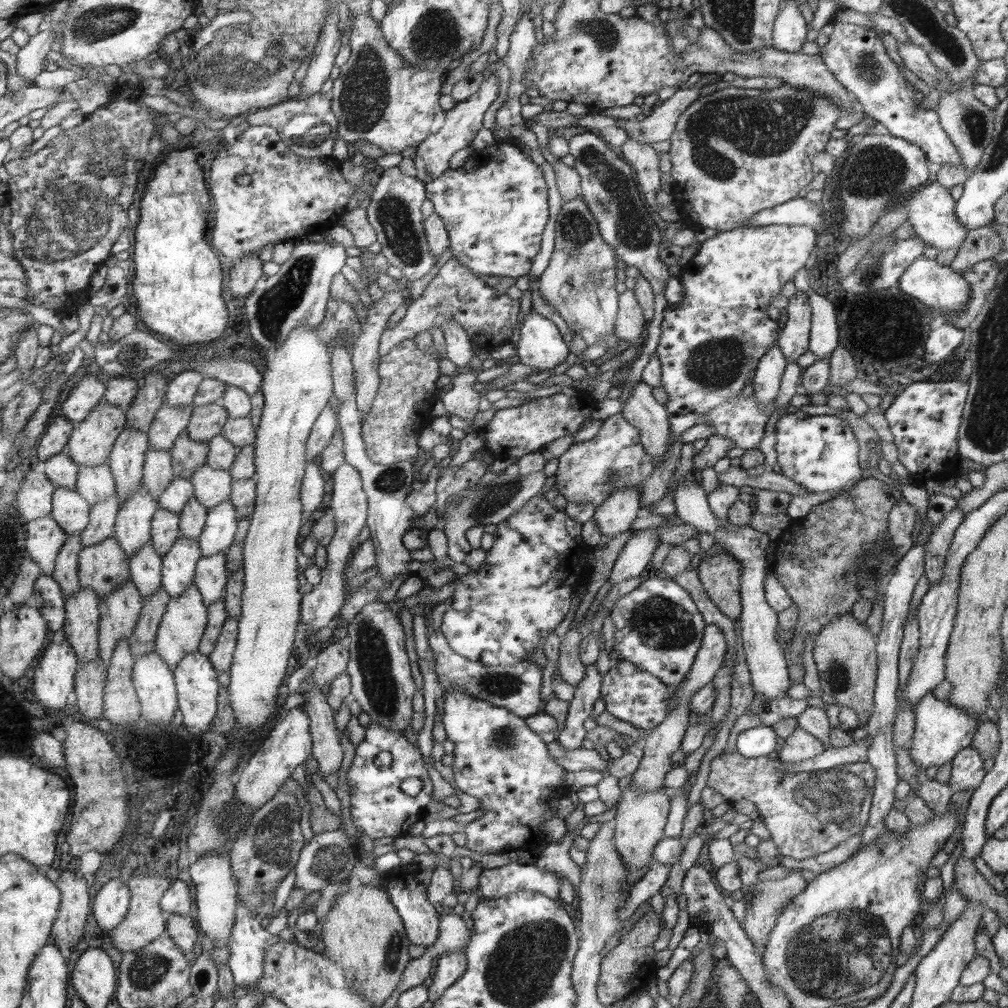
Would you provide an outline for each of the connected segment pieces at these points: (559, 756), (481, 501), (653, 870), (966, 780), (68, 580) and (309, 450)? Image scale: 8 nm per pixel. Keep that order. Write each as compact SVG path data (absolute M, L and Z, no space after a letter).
M556 739L549 744L550 756L560 764L565 771L581 772L582 770L596 770L607 772L605 760L602 758L602 751L594 748L589 750L584 747L578 750L565 749Z
M516 464L507 467L505 472L500 475L507 478L507 483L504 483L501 487L496 484L486 484L485 487L479 487L478 482L475 486L471 486L467 492L463 494L456 494L460 498L460 503L456 507L446 504L444 518L439 519L436 527L444 530L448 537L448 551L447 555L454 562L464 562L466 557L464 556L469 550L469 542L466 538L466 530L472 528L472 526L485 526L487 524L498 524L503 520L506 520L509 516L512 516L517 510L520 510L526 502L528 502L533 496L540 494L541 488L546 482L546 475L544 471L533 472L532 474L523 474L517 472L518 466Z
M653 859L649 871L631 886L630 898L626 900L626 904L620 908L620 912L617 914L622 923L624 920L628 920L641 904L648 901L654 894L658 894L658 891L666 884L671 868L672 864L668 866Z
M973 746L960 751L952 761L952 774L950 774L949 787L953 792L960 792L969 787L980 786L986 775L984 759L978 755Z
M71 534L65 540L65 546L57 556L56 570L51 576L61 585L61 591L65 596L72 596L81 590L79 567L79 555L84 545L81 543L80 534Z
M325 408L316 419L306 443L307 463L316 462L317 457L336 434L337 427L338 414L333 412L333 408Z

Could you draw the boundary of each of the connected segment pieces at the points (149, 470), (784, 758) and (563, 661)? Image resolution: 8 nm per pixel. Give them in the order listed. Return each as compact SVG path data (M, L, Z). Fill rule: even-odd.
M149 448L145 454L142 482L156 501L160 500L163 492L176 477L169 452L170 449Z
M801 727L797 728L785 738L786 743L778 752L779 760L786 763L802 763L822 755L827 750L824 741L818 740L813 733L806 732Z
M580 623L570 626L570 630L562 636L560 658L558 658L559 676L570 686L577 688L586 676L586 668L580 660L579 647L581 644Z

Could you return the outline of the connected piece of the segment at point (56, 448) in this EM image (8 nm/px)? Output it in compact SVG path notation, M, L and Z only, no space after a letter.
M61 417L49 420L46 431L40 437L36 448L38 460L44 462L47 458L52 458L55 454L60 454L63 450L66 450L74 426L75 424L72 421Z

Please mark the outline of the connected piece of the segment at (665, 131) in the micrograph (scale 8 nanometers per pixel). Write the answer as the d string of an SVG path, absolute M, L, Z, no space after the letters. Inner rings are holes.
M706 74L708 79L702 78L694 87L679 88L672 97L657 103L650 115L642 121L634 118L628 120L618 118L618 126L627 132L630 139L646 145L654 145L654 142L671 139L679 116L700 96L700 89L703 86L712 84L709 77L714 78L714 75Z

